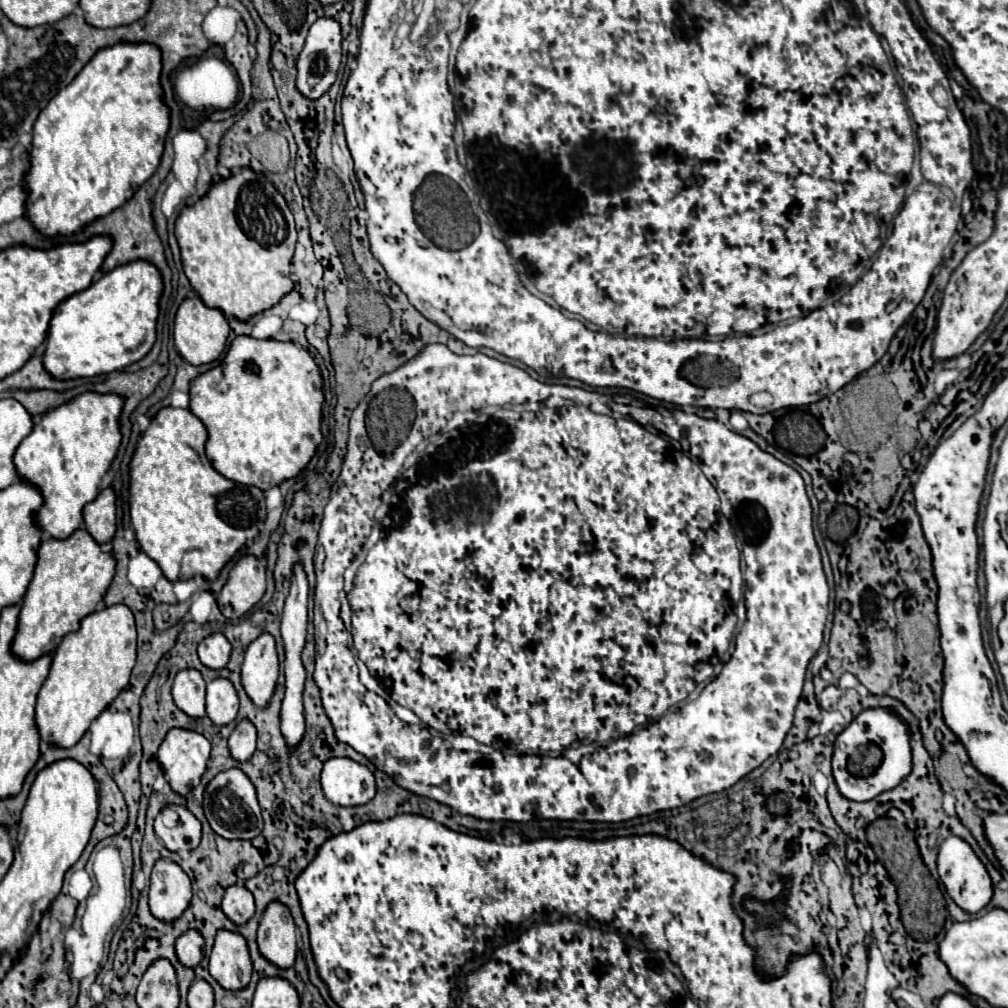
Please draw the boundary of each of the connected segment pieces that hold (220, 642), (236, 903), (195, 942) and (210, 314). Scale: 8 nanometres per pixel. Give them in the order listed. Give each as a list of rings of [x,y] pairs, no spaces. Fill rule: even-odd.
[[[214,633],[198,645],[198,655],[206,667],[224,669],[230,659],[230,643],[222,633]]]
[[[244,885],[228,887],[226,893],[224,893],[224,899],[222,899],[222,911],[236,925],[248,923],[254,915],[254,897],[252,897],[252,893]]]
[[[190,929],[176,941],[176,957],[184,967],[196,967],[202,961],[204,939],[198,931]]]
[[[190,293],[190,297],[180,305],[180,309],[176,313],[176,321],[174,321],[174,345],[176,345],[178,353],[182,355],[182,359],[196,367],[214,363],[224,351],[226,339],[228,339],[228,321],[222,315],[222,311],[208,309],[198,299],[196,293]]]

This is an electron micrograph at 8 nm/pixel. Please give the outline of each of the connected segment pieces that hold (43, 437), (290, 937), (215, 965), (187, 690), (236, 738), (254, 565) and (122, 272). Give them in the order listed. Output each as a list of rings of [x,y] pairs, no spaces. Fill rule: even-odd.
[[[86,391],[44,413],[32,433],[18,445],[14,465],[20,479],[38,485],[44,497],[44,505],[36,513],[36,523],[48,535],[62,539],[82,527],[82,509],[96,499],[100,481],[122,443],[120,415],[124,401],[118,393]]]
[[[270,903],[260,919],[258,949],[264,959],[280,969],[288,969],[296,959],[296,925],[282,903]]]
[[[218,931],[210,955],[210,975],[228,991],[240,991],[250,983],[252,961],[244,937],[230,931]]]
[[[184,669],[176,675],[172,697],[178,709],[182,709],[188,717],[200,719],[206,715],[204,697],[206,697],[206,683],[200,671],[196,669]]]
[[[240,721],[234,729],[234,733],[228,739],[230,755],[232,759],[244,763],[254,755],[256,749],[256,729],[250,721]]]
[[[246,555],[230,571],[230,579],[218,595],[218,607],[226,619],[236,621],[262,599],[264,591],[266,591],[264,567],[256,557]]]
[[[130,261],[130,265],[120,265],[88,289],[62,301],[50,321],[46,371],[58,379],[76,379],[118,371],[140,361],[156,339],[162,289],[160,269],[146,265],[146,261]]]

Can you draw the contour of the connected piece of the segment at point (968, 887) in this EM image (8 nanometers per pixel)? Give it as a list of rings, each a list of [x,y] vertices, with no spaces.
[[[948,837],[940,849],[938,849],[938,875],[948,891],[948,895],[954,899],[954,903],[964,909],[966,913],[980,913],[992,899],[992,881],[988,871],[984,869],[984,865],[980,863],[980,859],[974,855],[972,847],[968,843],[964,843],[960,837]]]

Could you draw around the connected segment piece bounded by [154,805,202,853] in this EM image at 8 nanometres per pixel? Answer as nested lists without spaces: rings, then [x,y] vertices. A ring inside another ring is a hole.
[[[176,807],[180,815],[180,825],[176,829],[168,829],[162,823],[162,817],[158,815],[154,821],[154,831],[156,837],[164,843],[168,851],[180,853],[180,851],[194,851],[200,845],[200,821],[186,809],[186,807]]]

